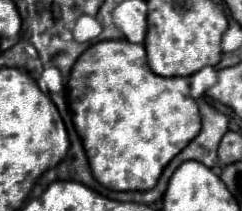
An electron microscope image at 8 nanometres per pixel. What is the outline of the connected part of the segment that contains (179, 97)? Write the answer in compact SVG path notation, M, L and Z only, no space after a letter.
M117 39L117 41L99 41L95 45L91 45L87 51L83 51L83 55L75 61L75 65L71 69L71 75L69 75L69 81L67 81L67 99L69 99L69 107L73 111L75 129L77 129L79 137L81 137L81 141L83 141L83 147L85 147L85 153L87 153L87 159L89 159L91 171L93 171L93 177L103 187L113 189L113 191L149 191L149 189L153 189L157 185L157 179L159 179L161 171L165 169L165 165L179 151L183 151L183 147L187 147L187 143L201 131L199 107L195 103L195 99L191 97L191 93L189 93L189 81L185 83L185 77L159 77L159 75L155 75L149 69L149 65L147 65L145 47L137 45L137 43L127 43L123 39Z

